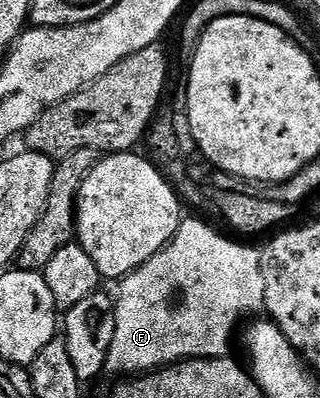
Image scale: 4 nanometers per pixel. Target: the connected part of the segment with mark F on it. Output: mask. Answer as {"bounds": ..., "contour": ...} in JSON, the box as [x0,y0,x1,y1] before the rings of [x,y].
{"bounds":[104,218,266,377],"contour":[[[184,218],[178,227],[174,238],[166,244],[158,253],[154,254],[143,266],[139,266],[133,273],[129,274],[118,284],[119,293],[115,295],[115,335],[108,351],[104,370],[109,374],[123,375],[119,377],[133,377],[144,375],[162,370],[168,366],[174,366],[179,362],[186,362],[189,359],[220,359],[226,358],[230,354],[231,341],[239,319],[251,315],[258,310],[261,311],[266,303],[265,299],[265,281],[264,273],[261,269],[260,257],[262,252],[257,248],[249,245],[237,243],[227,239],[211,226],[199,219]]]}

